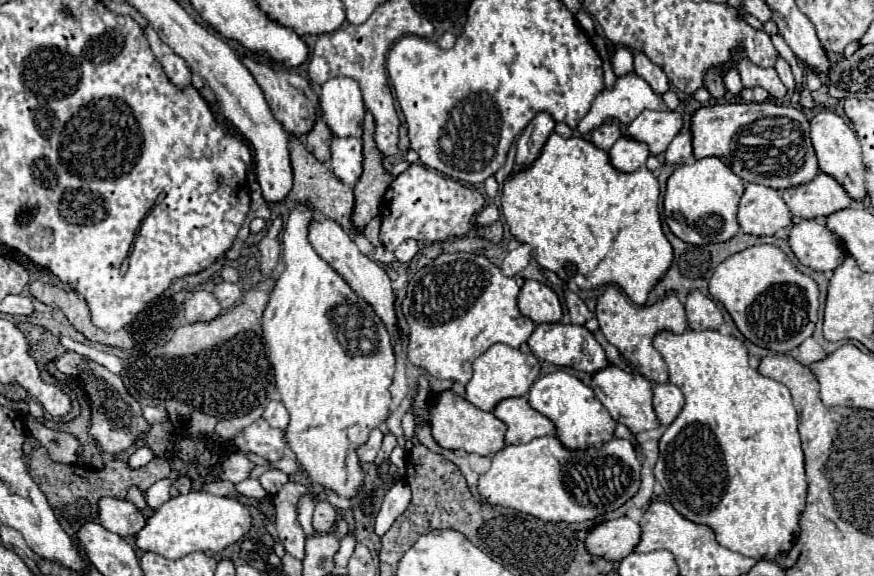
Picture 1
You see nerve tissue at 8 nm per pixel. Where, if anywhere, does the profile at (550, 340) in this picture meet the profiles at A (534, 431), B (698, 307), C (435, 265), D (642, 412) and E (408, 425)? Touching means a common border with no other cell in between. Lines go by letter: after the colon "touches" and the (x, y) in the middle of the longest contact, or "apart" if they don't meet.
A: apart
B: apart
C: touches (530, 334)
D: touches (601, 368)
E: apart

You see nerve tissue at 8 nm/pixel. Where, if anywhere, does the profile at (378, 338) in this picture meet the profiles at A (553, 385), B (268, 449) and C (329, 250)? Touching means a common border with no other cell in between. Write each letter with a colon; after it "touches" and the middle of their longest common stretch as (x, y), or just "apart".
A: apart
B: touches (284, 439)
C: touches (343, 278)

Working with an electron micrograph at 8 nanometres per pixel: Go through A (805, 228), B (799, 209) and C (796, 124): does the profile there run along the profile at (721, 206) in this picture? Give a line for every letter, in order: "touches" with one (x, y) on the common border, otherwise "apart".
A: apart
B: apart
C: touches (725, 164)

